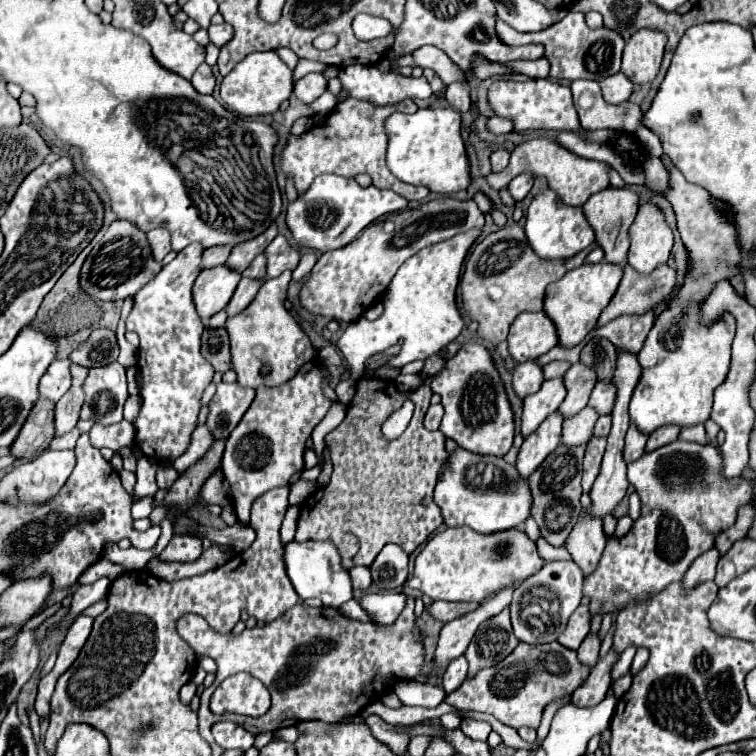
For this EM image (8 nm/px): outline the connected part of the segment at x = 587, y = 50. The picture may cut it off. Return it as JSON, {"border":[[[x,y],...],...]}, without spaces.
{"border":[[[569,12],[561,22],[549,26],[547,30],[533,32],[533,34],[521,34],[509,28],[505,22],[497,18],[495,32],[503,44],[509,46],[521,46],[521,44],[543,44],[545,58],[551,64],[549,78],[565,78],[565,80],[603,80],[607,76],[613,76],[621,70],[621,52],[625,46],[625,40],[619,32],[613,32],[611,28],[599,28],[591,30],[585,22],[585,15],[582,12]]]}

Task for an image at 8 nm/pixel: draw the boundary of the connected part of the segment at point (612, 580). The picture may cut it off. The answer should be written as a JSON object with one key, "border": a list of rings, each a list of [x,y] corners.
{"border":[[[675,440],[667,446],[661,446],[653,452],[645,452],[633,464],[627,464],[627,478],[635,486],[637,494],[641,494],[641,516],[633,524],[627,536],[623,538],[607,538],[605,552],[597,570],[585,578],[583,594],[591,598],[591,614],[599,612],[615,612],[621,610],[627,602],[647,600],[661,592],[675,580],[681,580],[687,568],[693,564],[697,556],[713,548],[715,534],[723,528],[731,526],[737,518],[737,510],[753,500],[753,486],[745,478],[725,480],[721,476],[721,454],[711,444],[693,444]]]}

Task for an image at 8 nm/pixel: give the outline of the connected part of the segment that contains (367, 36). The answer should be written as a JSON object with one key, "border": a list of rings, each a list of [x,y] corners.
{"border":[[[357,14],[353,20],[353,32],[359,40],[373,40],[383,38],[391,30],[391,24],[383,18],[375,18],[369,14]]]}

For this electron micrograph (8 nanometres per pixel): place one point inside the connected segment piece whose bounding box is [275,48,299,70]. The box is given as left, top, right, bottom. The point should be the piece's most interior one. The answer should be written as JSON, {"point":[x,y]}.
{"point":[288,56]}

